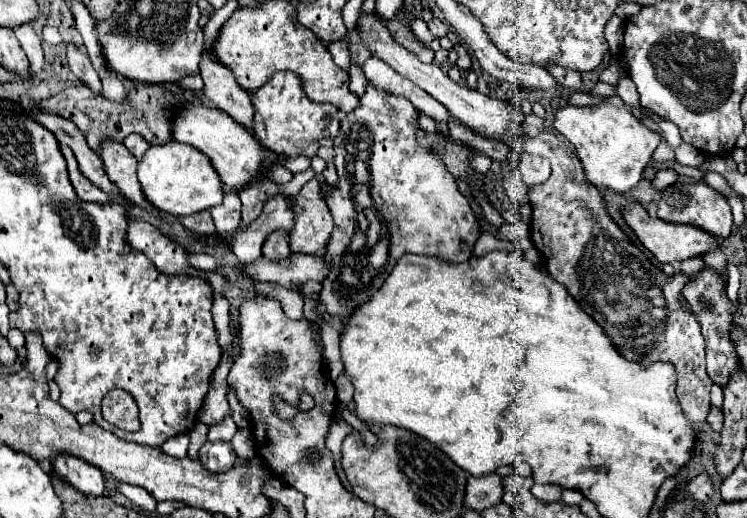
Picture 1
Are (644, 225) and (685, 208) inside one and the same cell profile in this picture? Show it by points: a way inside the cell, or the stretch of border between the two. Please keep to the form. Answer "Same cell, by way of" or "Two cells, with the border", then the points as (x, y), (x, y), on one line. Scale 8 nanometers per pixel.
Two cells, with the border (657, 218), (669, 223), (692, 225), (696, 228), (701, 228), (702, 230), (712, 233), (712, 236), (717, 236), (718, 238), (720, 238)

